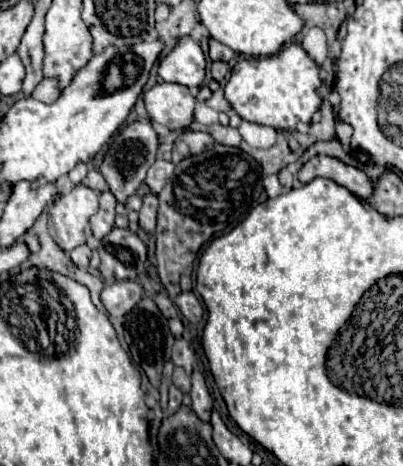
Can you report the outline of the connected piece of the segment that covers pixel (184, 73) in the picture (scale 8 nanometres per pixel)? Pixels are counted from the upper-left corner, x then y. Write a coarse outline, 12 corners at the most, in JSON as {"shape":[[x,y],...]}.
{"shape":[[179,37],[157,69],[185,87],[205,79],[205,55],[191,37]]}

